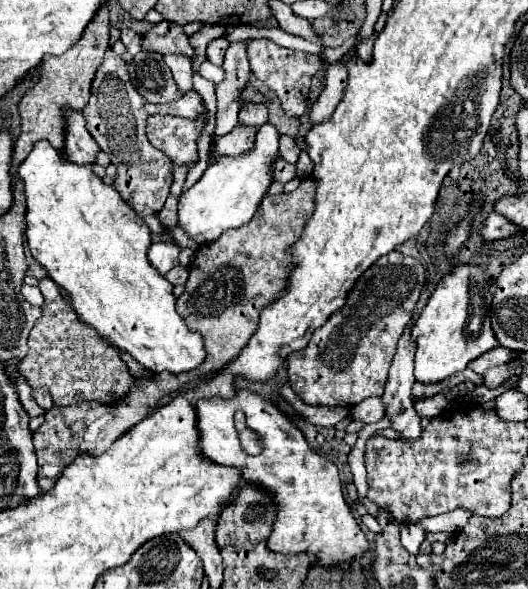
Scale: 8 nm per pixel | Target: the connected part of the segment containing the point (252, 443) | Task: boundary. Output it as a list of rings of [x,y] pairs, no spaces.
[[[244,412],[234,414],[234,420],[236,420],[236,432],[238,432],[238,438],[240,438],[242,448],[244,448],[248,454],[258,454],[258,452],[262,452],[262,442],[258,440],[260,436],[258,436],[252,428],[246,426]]]

